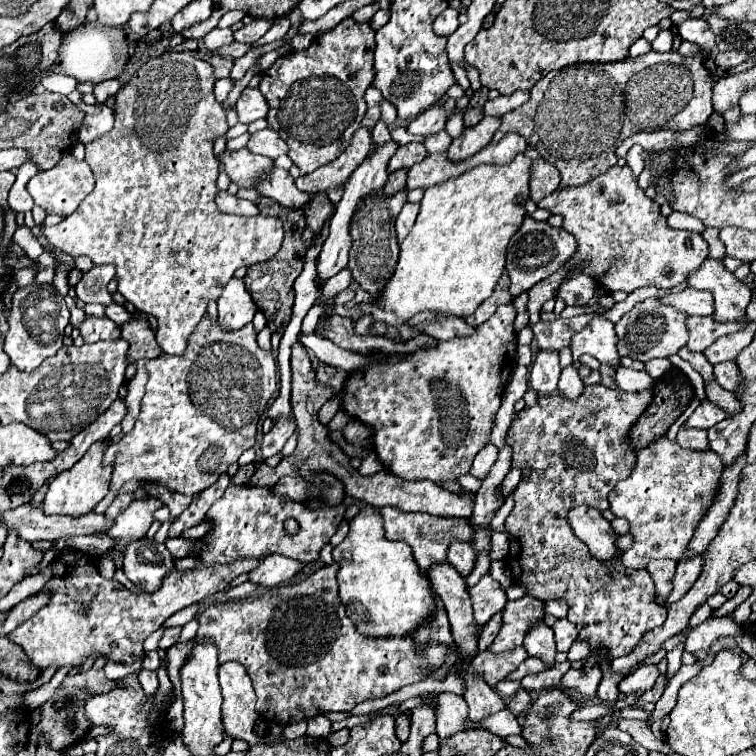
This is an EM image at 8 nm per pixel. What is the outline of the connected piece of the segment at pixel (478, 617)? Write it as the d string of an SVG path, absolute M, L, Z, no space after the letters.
M491 573L483 575L479 579L479 583L473 585L469 589L469 595L471 595L471 601L473 601L473 615L475 615L475 621L479 625L485 625L495 613L501 613L505 603L507 603L505 591L491 577Z

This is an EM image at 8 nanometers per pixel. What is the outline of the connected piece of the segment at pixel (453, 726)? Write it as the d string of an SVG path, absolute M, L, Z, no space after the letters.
M441 693L437 699L437 733L439 739L449 739L457 731L465 729L467 721L467 703L461 695Z

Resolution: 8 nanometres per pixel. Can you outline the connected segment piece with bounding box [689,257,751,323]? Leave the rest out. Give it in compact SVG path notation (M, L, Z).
M707 257L703 265L689 275L689 285L695 289L709 289L713 293L713 319L717 323L745 319L745 307L751 301L751 289L731 271L727 271L723 263Z

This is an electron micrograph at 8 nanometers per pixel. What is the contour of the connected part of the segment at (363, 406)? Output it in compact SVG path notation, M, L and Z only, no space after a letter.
M503 305L497 307L497 311L469 337L453 337L449 341L441 341L437 347L419 349L395 365L379 363L349 373L343 389L343 411L373 427L375 453L387 471L405 481L431 479L435 483L457 481L469 471L473 457L489 441L493 427L491 419L501 405L501 393L517 365L513 319L515 307Z

